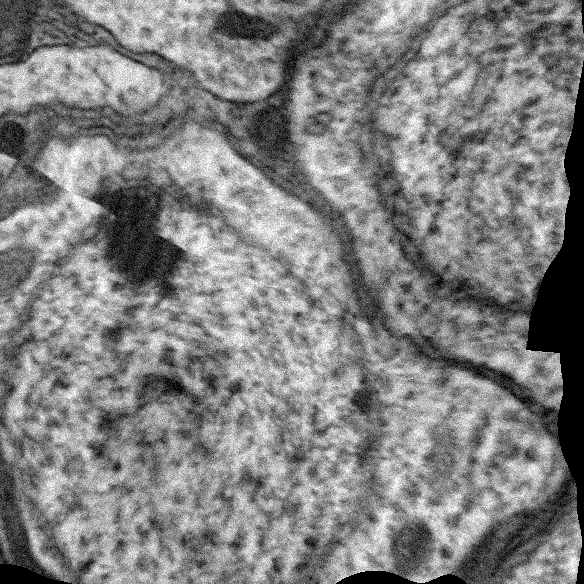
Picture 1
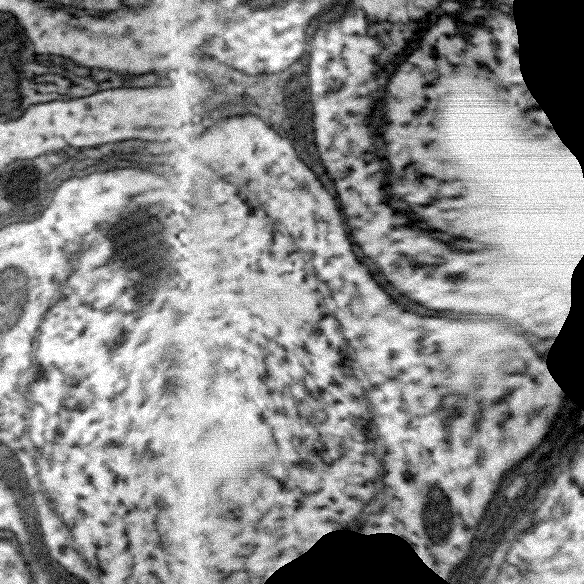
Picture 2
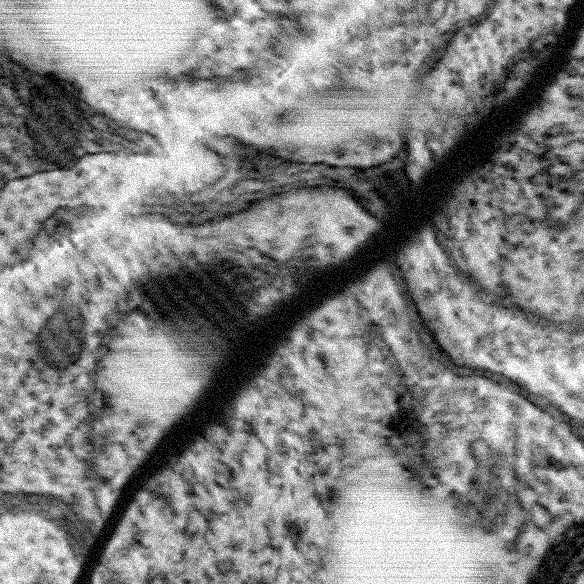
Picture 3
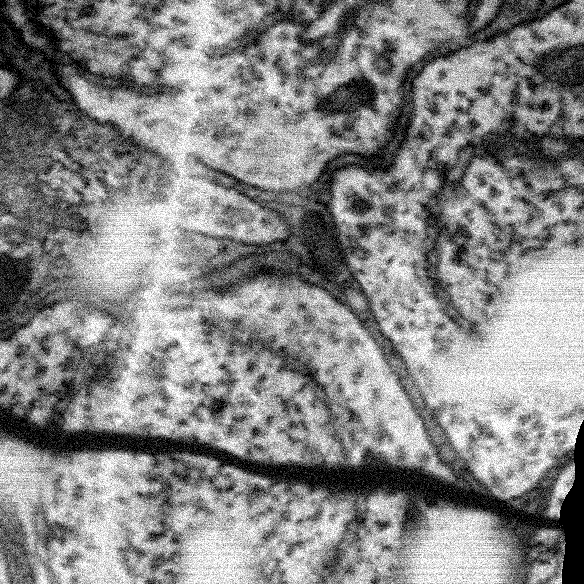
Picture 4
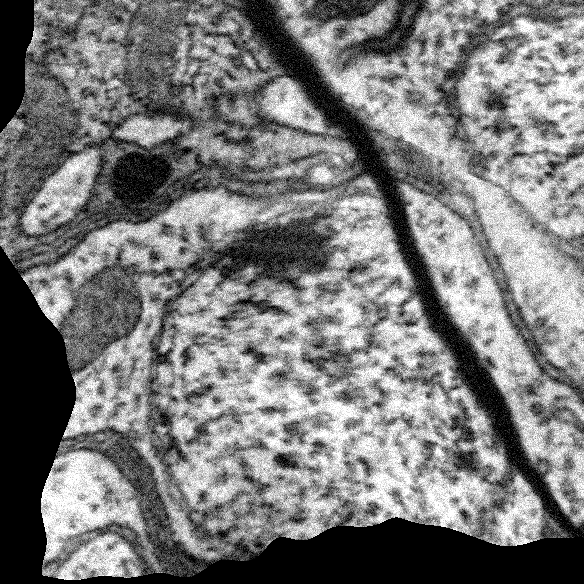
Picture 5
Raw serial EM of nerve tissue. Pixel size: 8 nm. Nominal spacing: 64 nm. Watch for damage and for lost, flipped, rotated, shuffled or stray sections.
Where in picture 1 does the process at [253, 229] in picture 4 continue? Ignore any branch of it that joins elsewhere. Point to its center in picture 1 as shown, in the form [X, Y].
[102, 75]

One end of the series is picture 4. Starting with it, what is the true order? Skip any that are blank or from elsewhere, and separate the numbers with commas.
4, 5, 2, 1, 3

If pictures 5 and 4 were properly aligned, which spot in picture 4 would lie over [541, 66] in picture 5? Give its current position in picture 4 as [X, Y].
[508, 189]

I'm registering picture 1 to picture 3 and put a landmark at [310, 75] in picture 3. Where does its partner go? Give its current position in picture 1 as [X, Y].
[206, 0]

